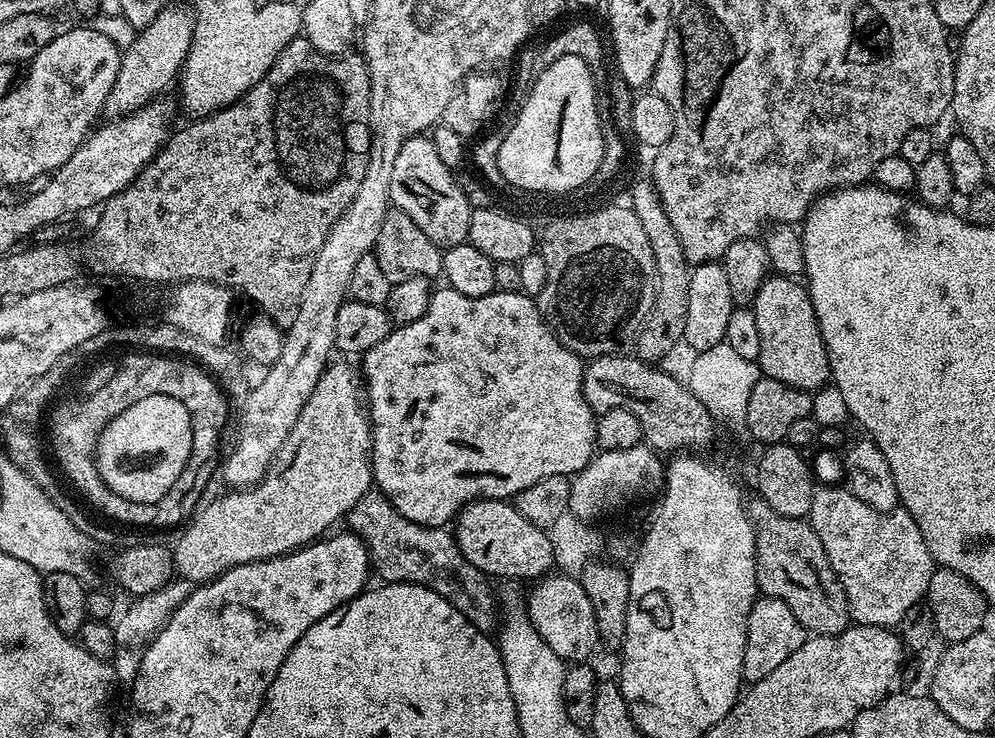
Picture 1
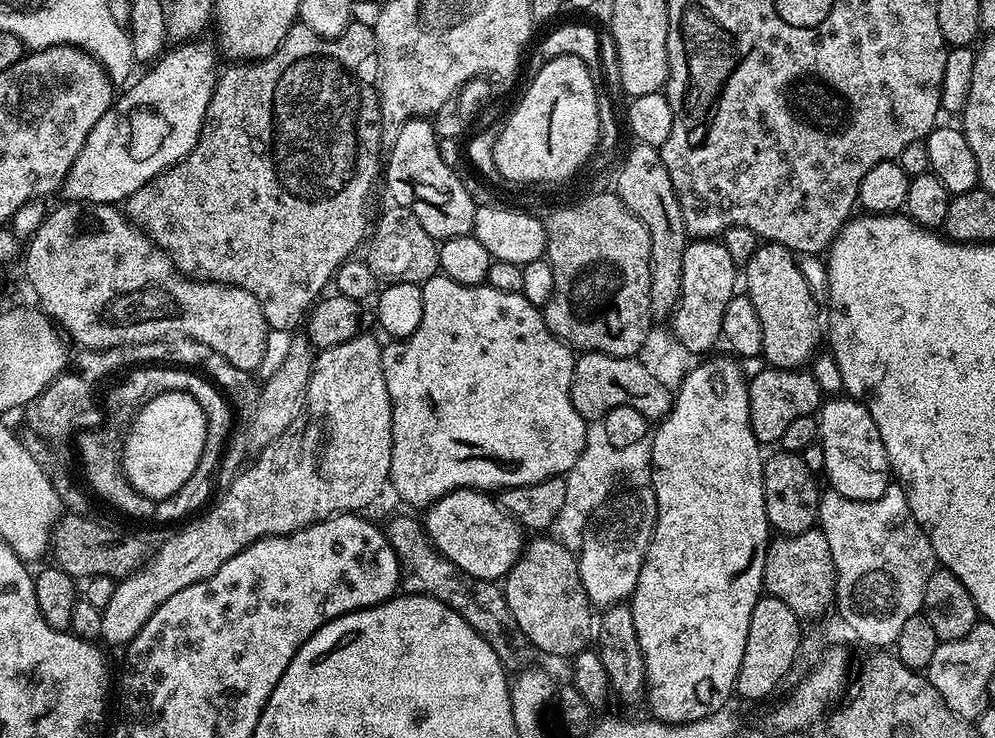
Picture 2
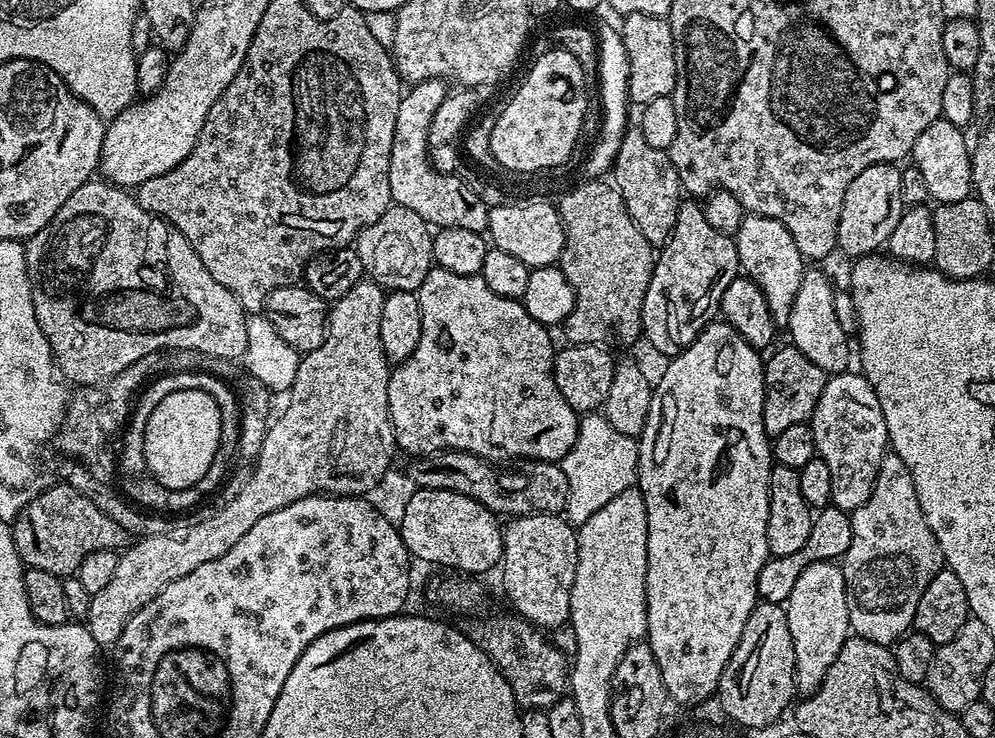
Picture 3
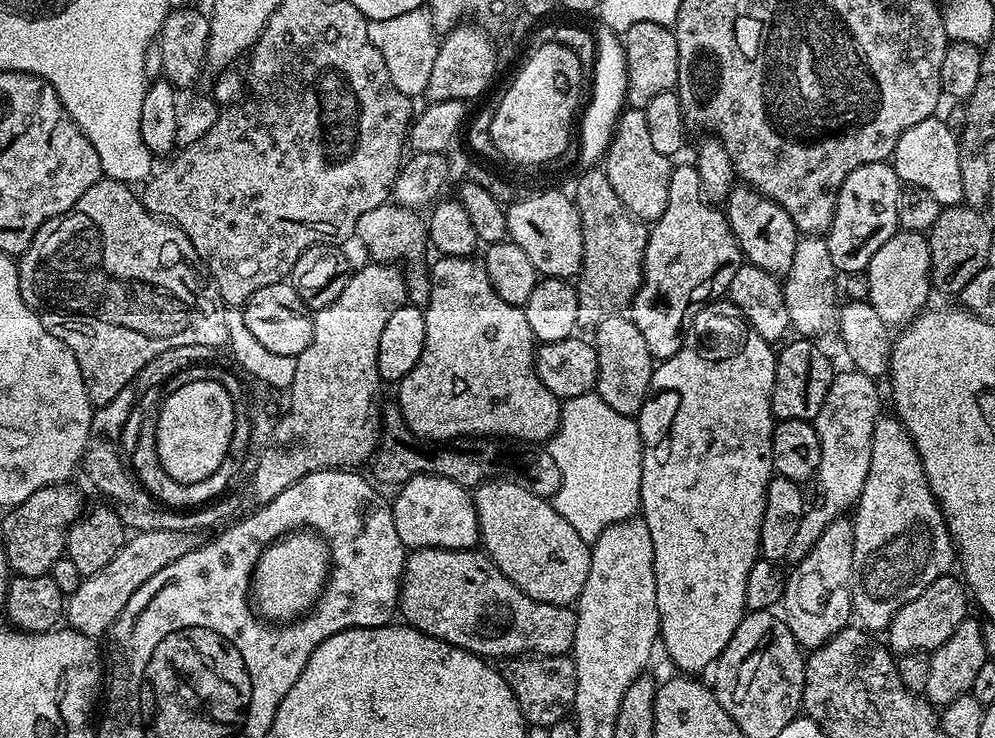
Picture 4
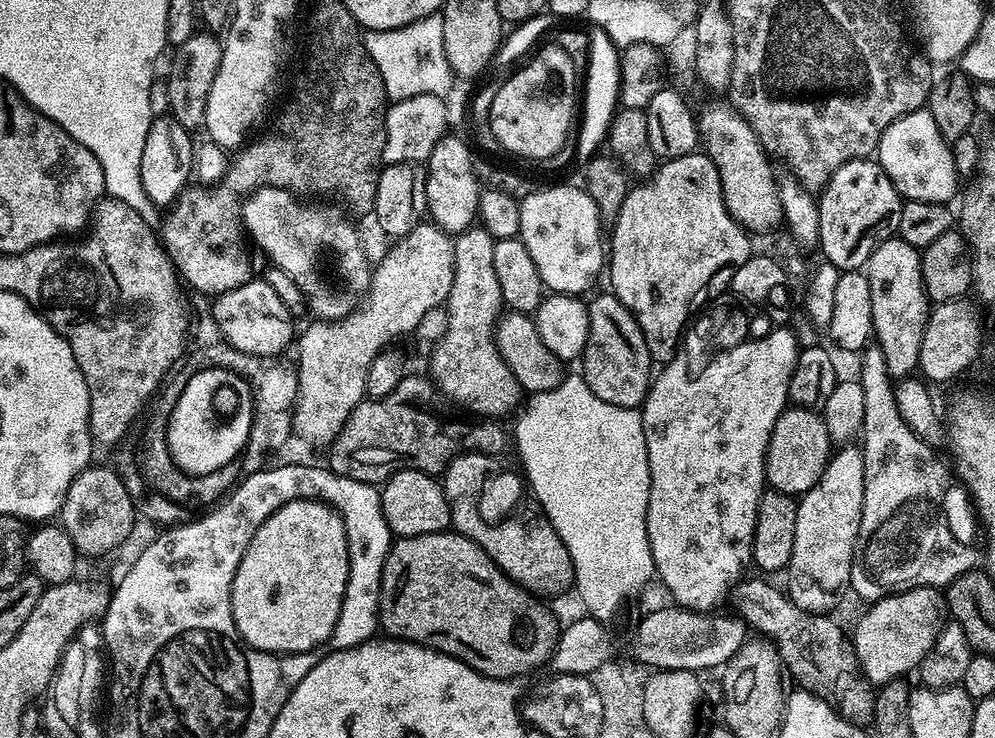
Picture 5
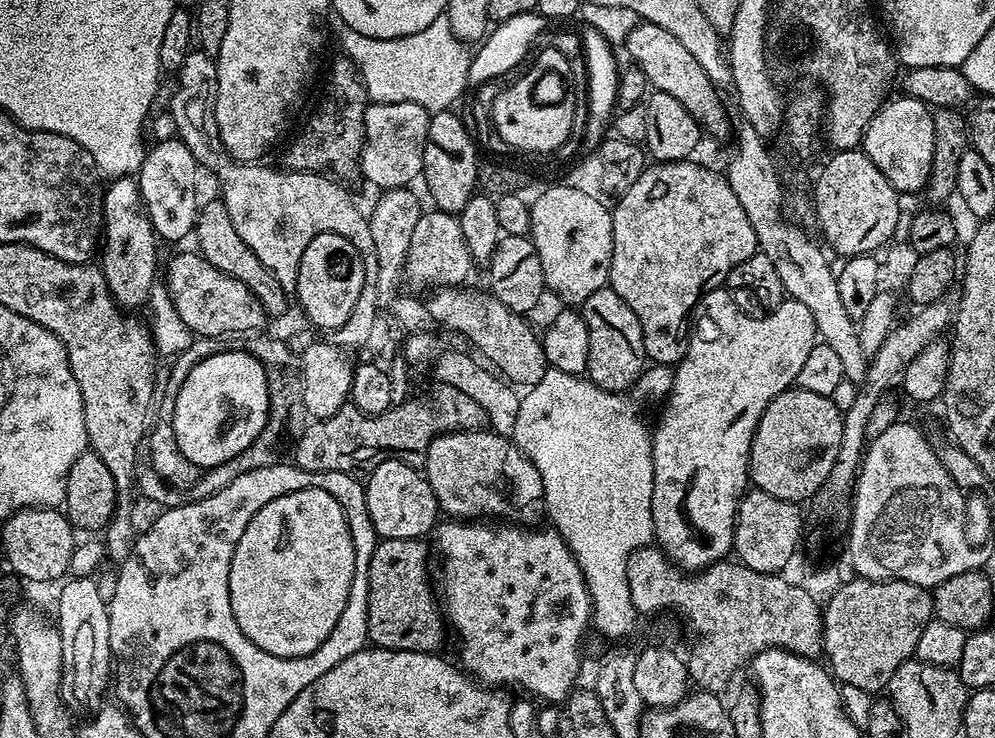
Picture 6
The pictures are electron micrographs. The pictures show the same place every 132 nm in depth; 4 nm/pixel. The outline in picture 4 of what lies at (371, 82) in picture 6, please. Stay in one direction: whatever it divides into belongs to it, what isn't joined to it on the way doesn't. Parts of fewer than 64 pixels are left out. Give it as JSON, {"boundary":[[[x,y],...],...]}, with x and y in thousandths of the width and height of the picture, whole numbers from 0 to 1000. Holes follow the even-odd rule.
{"boundary":[[[417,11],[408,19],[400,19],[400,24],[371,27],[370,50],[376,62],[380,62],[380,73],[384,73],[388,83],[388,95],[392,95],[392,111],[396,111],[400,122],[408,126],[411,133],[429,126],[432,93],[436,89],[440,64],[440,45],[434,34],[433,16]]]}

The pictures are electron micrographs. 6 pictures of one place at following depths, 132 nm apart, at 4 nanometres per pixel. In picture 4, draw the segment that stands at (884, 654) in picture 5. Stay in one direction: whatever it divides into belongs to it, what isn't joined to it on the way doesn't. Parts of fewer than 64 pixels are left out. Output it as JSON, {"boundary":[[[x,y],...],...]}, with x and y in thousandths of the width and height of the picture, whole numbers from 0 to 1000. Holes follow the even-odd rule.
{"boundary":[[[954,778],[935,789],[919,816],[911,816],[907,827],[898,832],[898,837],[892,844],[890,852],[890,873],[897,885],[908,886],[910,883],[940,883],[968,840],[974,839],[973,818],[975,820],[975,804],[968,787],[960,779]]]}

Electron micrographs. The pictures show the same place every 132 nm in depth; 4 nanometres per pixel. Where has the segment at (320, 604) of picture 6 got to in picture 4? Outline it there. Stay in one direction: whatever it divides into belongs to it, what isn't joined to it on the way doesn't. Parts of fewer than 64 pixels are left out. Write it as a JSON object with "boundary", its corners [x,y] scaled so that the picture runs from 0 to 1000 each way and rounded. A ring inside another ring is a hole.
{"boundary":[[[298,718],[276,733],[262,751],[251,805],[258,831],[271,843],[301,839],[317,817],[330,783],[333,752],[329,736],[310,718]]]}

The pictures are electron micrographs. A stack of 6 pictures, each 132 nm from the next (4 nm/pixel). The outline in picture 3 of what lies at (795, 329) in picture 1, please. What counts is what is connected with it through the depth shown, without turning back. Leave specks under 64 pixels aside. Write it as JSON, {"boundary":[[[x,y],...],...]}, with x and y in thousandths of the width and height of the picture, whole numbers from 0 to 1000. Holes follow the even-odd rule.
{"boundary":[[[752,290],[739,314],[738,324],[744,369],[756,379],[762,393],[766,393],[766,404],[770,404],[777,438],[781,442],[791,440],[802,388],[806,385],[806,371],[810,367],[808,346],[802,339],[798,322],[794,322],[794,312],[790,312],[790,306],[778,295]]]}

